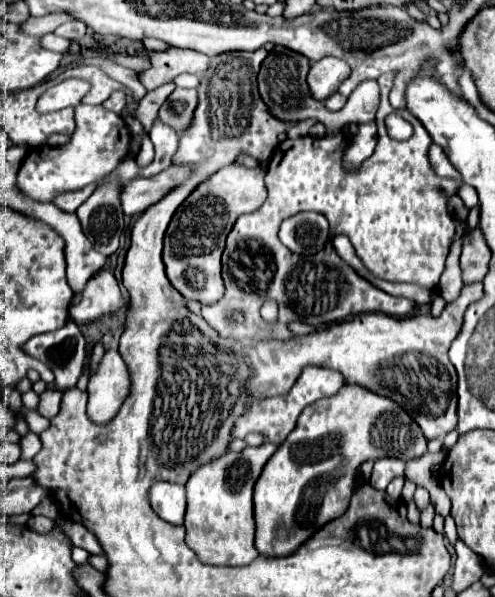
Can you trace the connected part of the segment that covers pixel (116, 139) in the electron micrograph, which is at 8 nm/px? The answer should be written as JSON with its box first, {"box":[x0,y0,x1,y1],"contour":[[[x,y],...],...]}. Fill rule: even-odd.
{"box":[18,105,130,197],"contour":[[[76,105],[76,131],[70,141],[62,147],[34,147],[24,159],[18,175],[18,187],[30,197],[56,197],[64,191],[80,189],[72,181],[80,181],[82,187],[90,183],[98,183],[108,177],[118,163],[130,151],[130,129],[124,119],[112,111],[106,111],[102,105]],[[66,169],[66,175],[64,175]]]}

